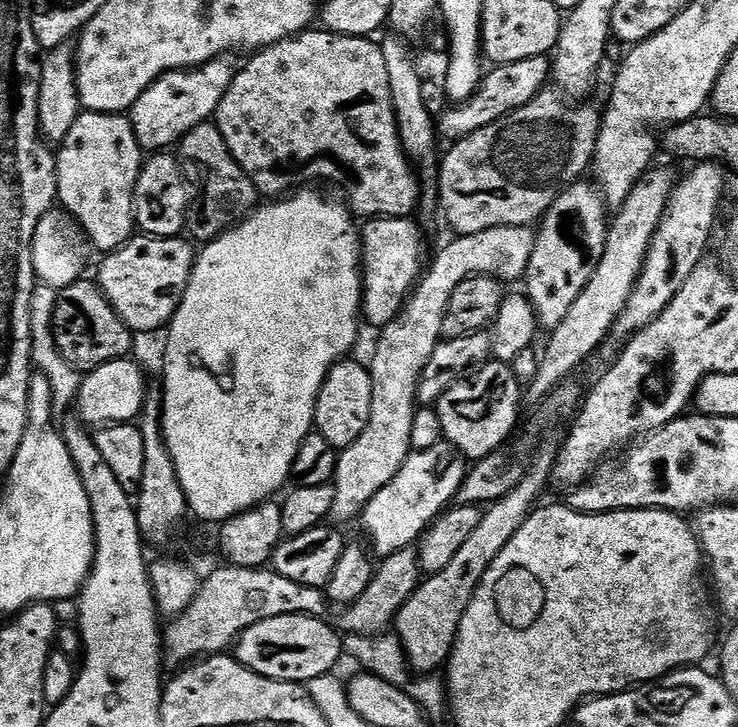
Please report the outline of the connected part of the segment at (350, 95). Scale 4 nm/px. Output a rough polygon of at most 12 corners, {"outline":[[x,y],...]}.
{"outline":[[380,44],[259,49],[214,117],[268,198],[333,180],[357,217],[422,185]]}

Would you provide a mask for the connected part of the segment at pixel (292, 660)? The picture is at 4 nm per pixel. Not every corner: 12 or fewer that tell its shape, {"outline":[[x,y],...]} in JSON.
{"outline":[[319,616],[266,618],[234,655],[251,672],[303,685],[329,675],[342,636]]}

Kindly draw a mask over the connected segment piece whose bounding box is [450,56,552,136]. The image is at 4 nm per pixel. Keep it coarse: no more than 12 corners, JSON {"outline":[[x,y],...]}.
{"outline":[[548,56],[497,64],[451,109],[468,136],[549,87]]}

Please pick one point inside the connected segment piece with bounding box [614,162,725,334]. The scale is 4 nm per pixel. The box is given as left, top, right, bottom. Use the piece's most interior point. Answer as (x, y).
(678, 246)

